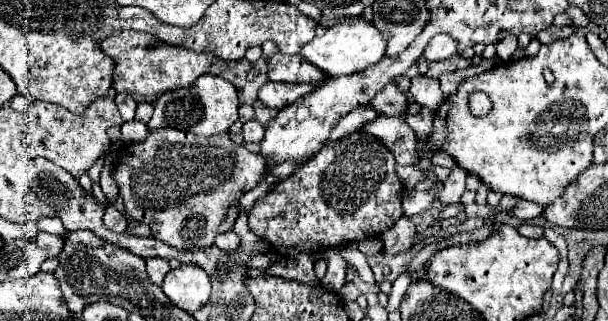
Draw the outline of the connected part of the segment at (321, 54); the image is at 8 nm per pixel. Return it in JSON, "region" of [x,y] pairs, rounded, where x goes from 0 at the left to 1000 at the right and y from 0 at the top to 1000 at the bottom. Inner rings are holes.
{"region":[[[577,50],[577,56],[567,56],[558,75],[541,81],[531,112],[518,112],[512,131],[505,131],[495,150],[492,168],[541,237],[584,231],[584,224],[600,218],[604,206],[620,199],[633,174],[633,118],[597,50]]]}

